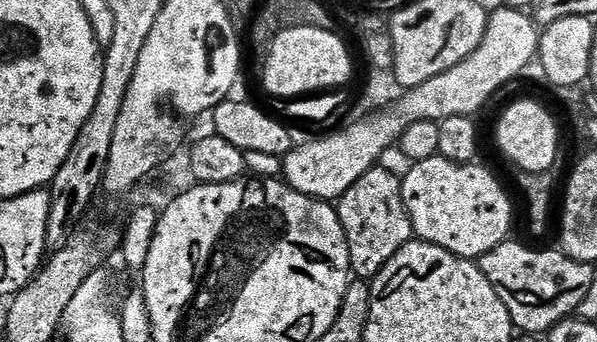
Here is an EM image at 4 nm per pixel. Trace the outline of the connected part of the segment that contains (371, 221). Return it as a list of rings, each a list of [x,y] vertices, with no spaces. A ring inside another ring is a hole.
[[[373,167],[335,202],[334,208],[346,235],[352,273],[360,279],[376,277],[398,255],[402,246],[413,240],[412,224],[402,199],[401,178],[388,169]]]

